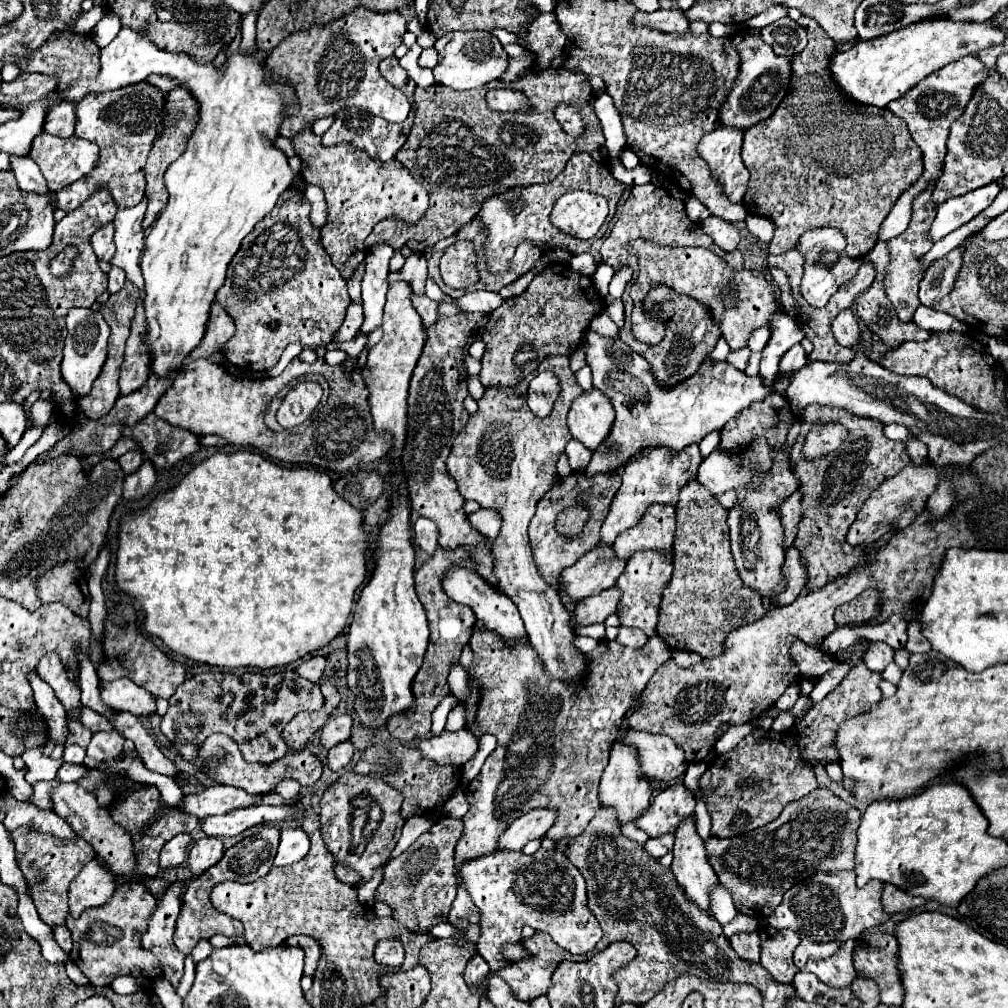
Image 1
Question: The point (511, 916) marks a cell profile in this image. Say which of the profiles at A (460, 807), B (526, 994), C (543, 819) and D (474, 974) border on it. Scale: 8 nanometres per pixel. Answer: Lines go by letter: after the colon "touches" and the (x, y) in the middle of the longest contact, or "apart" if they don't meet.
A: apart
B: touches (557, 944)
C: touches (509, 850)
D: touches (485, 960)

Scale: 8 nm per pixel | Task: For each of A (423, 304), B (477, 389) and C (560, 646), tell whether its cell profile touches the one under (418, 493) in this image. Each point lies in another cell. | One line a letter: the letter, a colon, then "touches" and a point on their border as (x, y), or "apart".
A: touches (434, 323)
B: touches (467, 385)
C: touches (448, 457)

